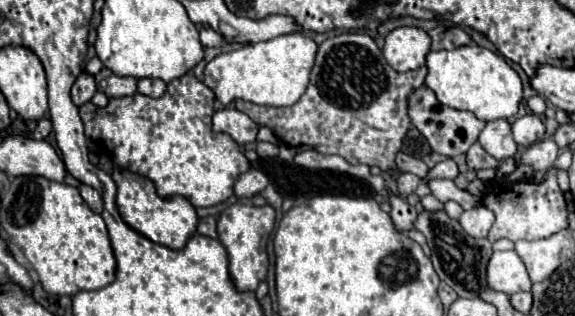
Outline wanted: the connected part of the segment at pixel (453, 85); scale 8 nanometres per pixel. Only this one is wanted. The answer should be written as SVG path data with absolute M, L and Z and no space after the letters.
M464 45L450 51L428 53L426 85L436 93L442 105L472 111L480 121L510 119L522 103L522 81L506 59L480 45Z

